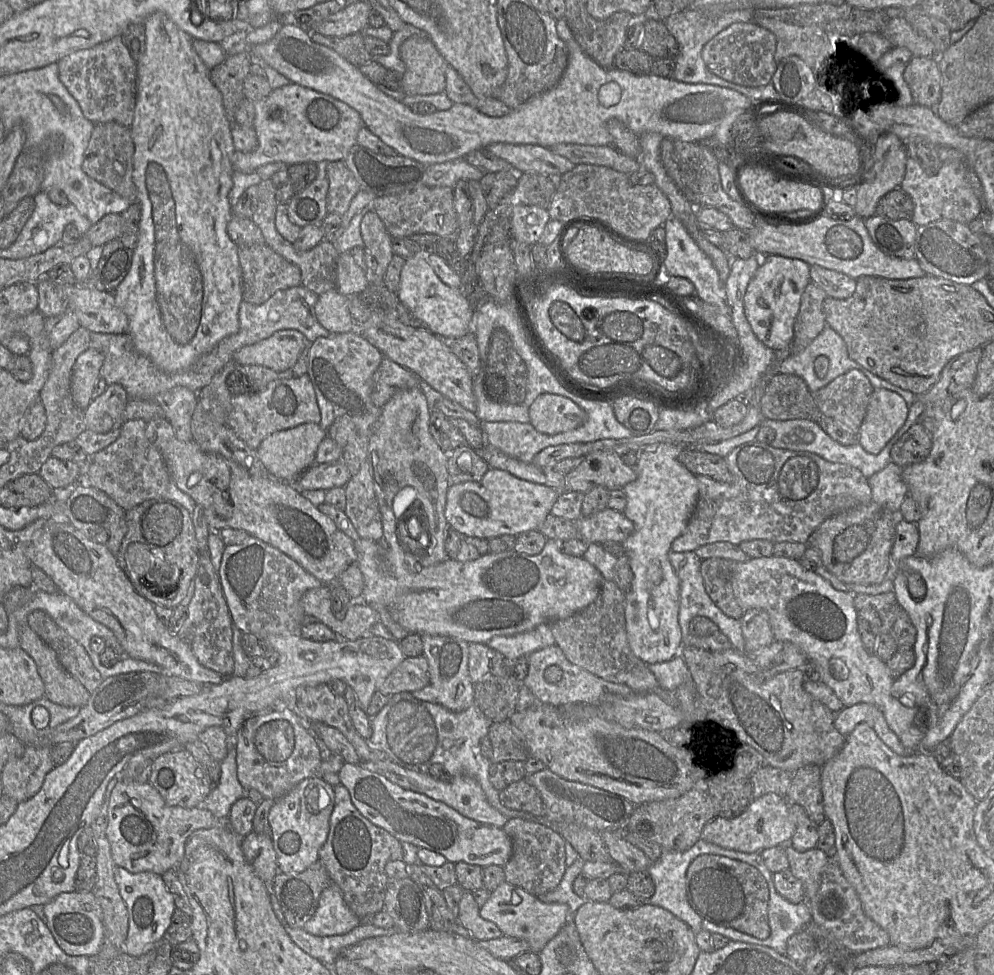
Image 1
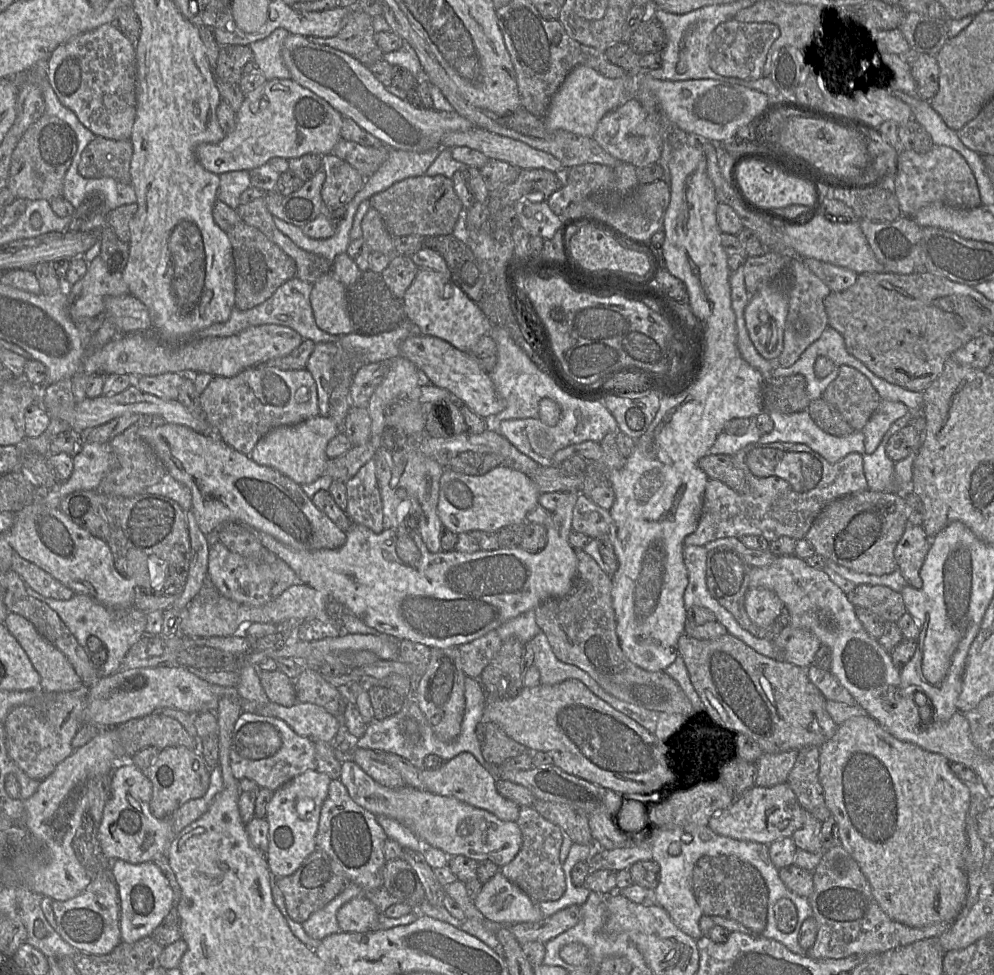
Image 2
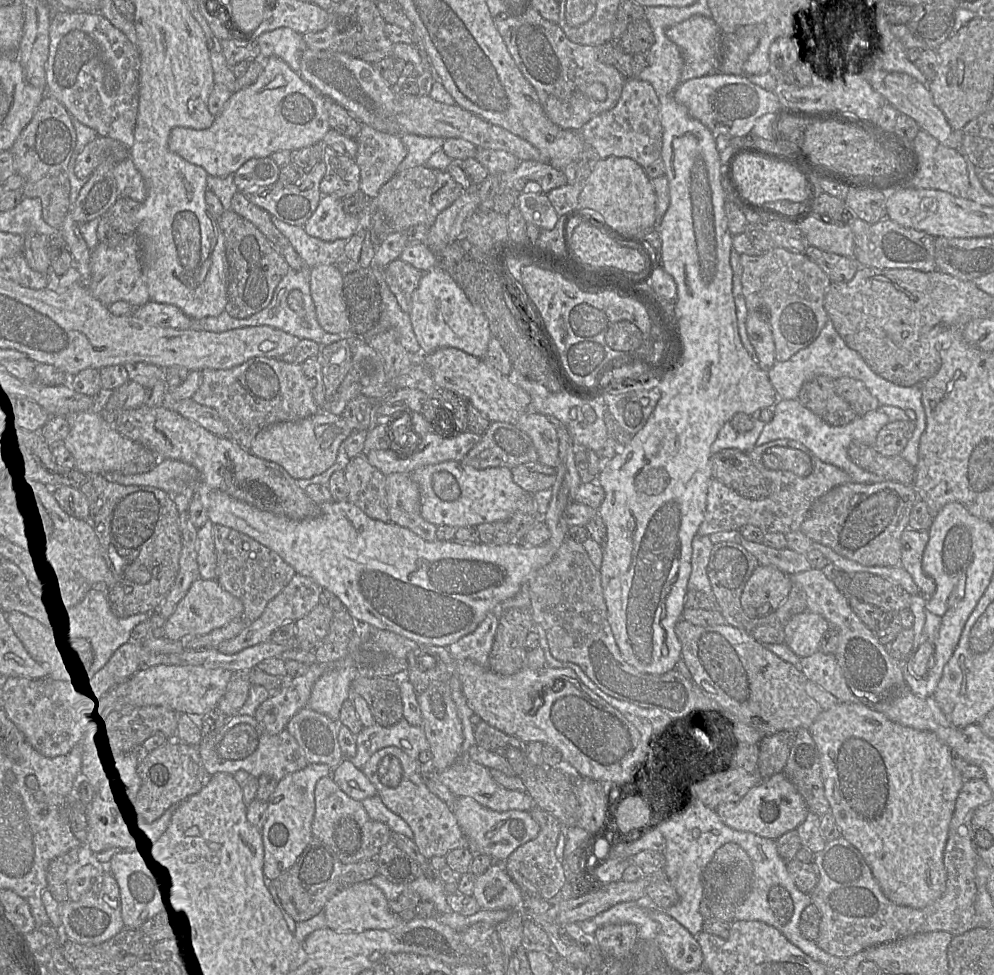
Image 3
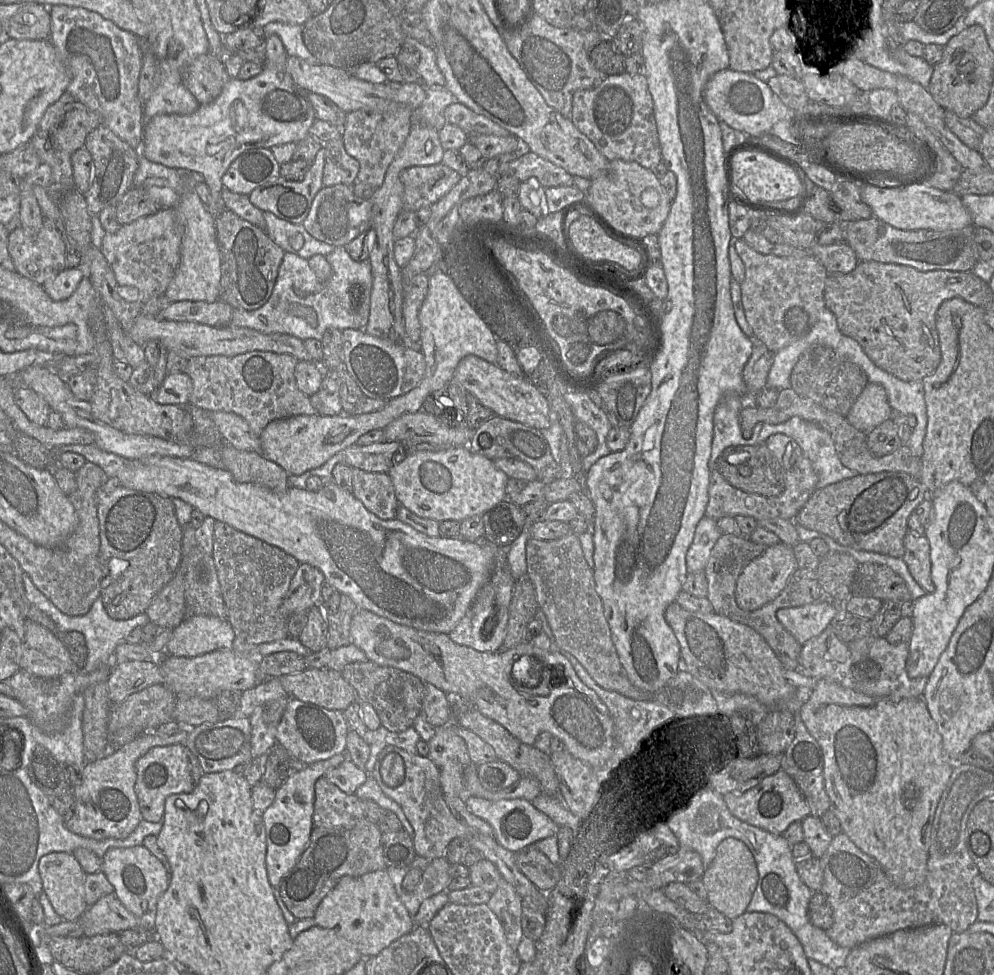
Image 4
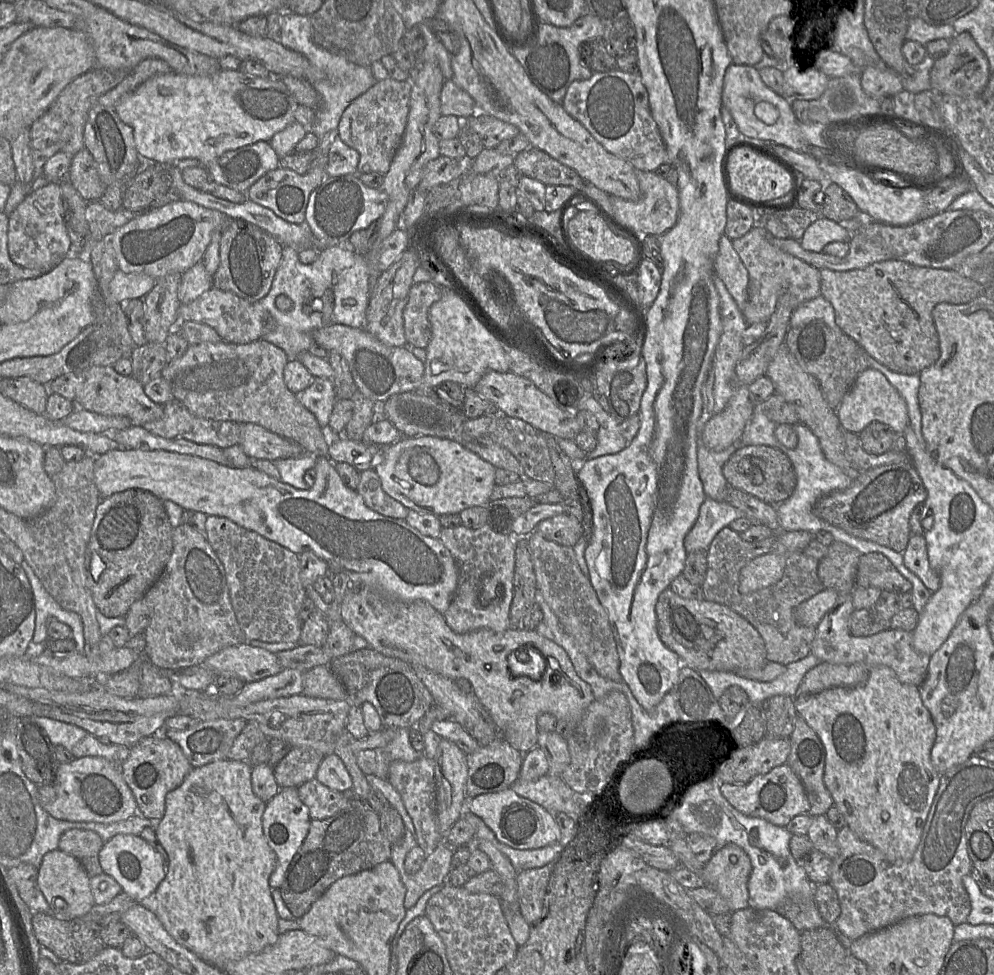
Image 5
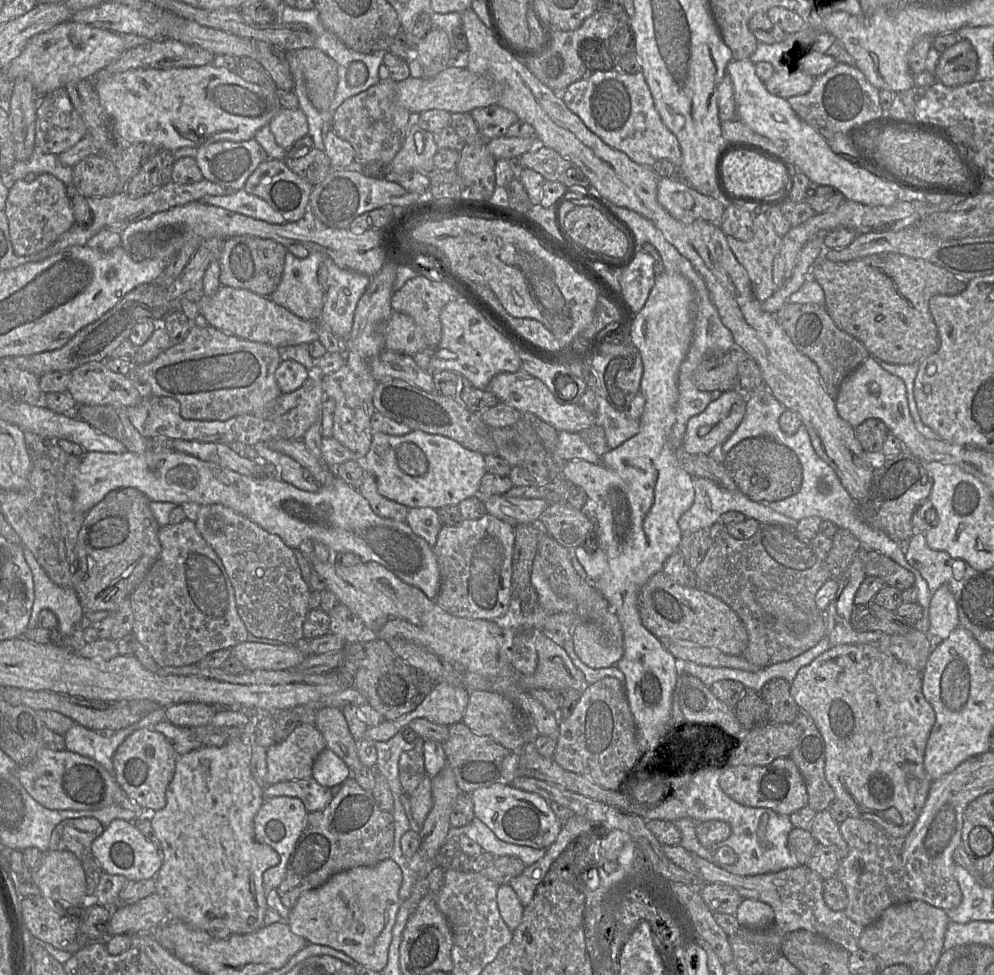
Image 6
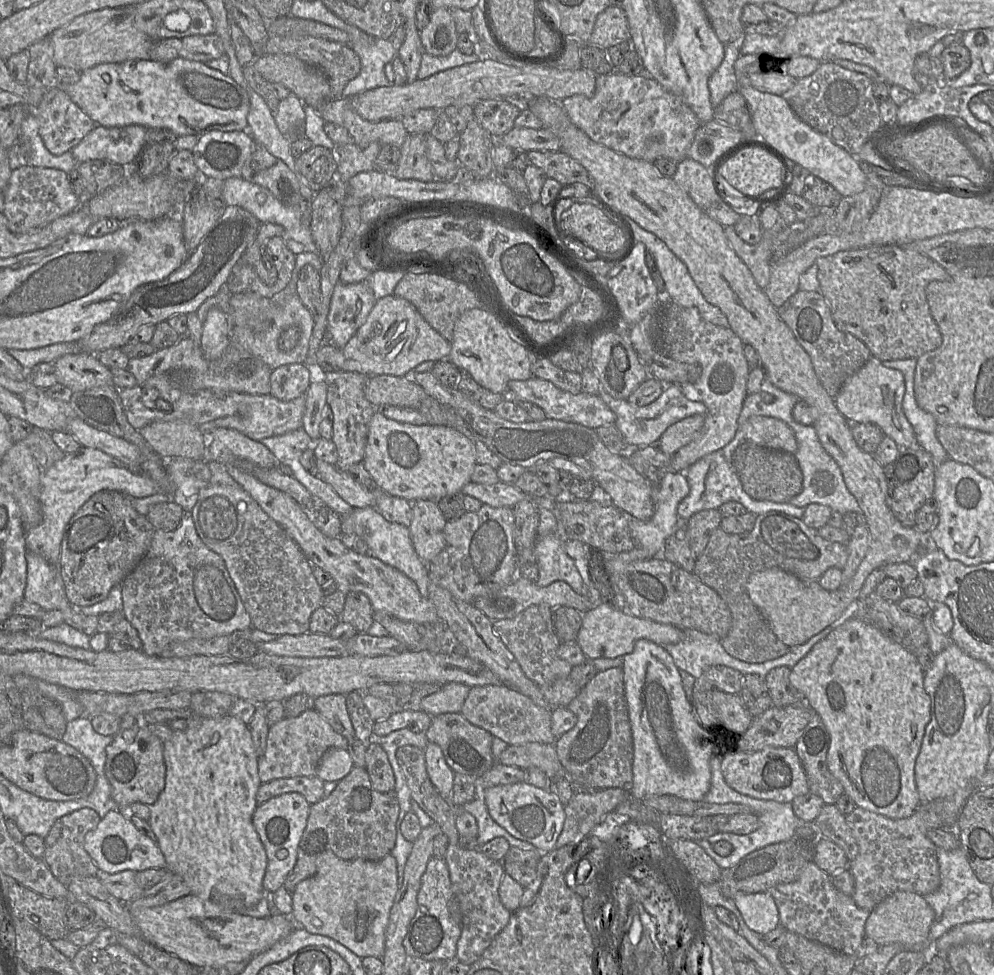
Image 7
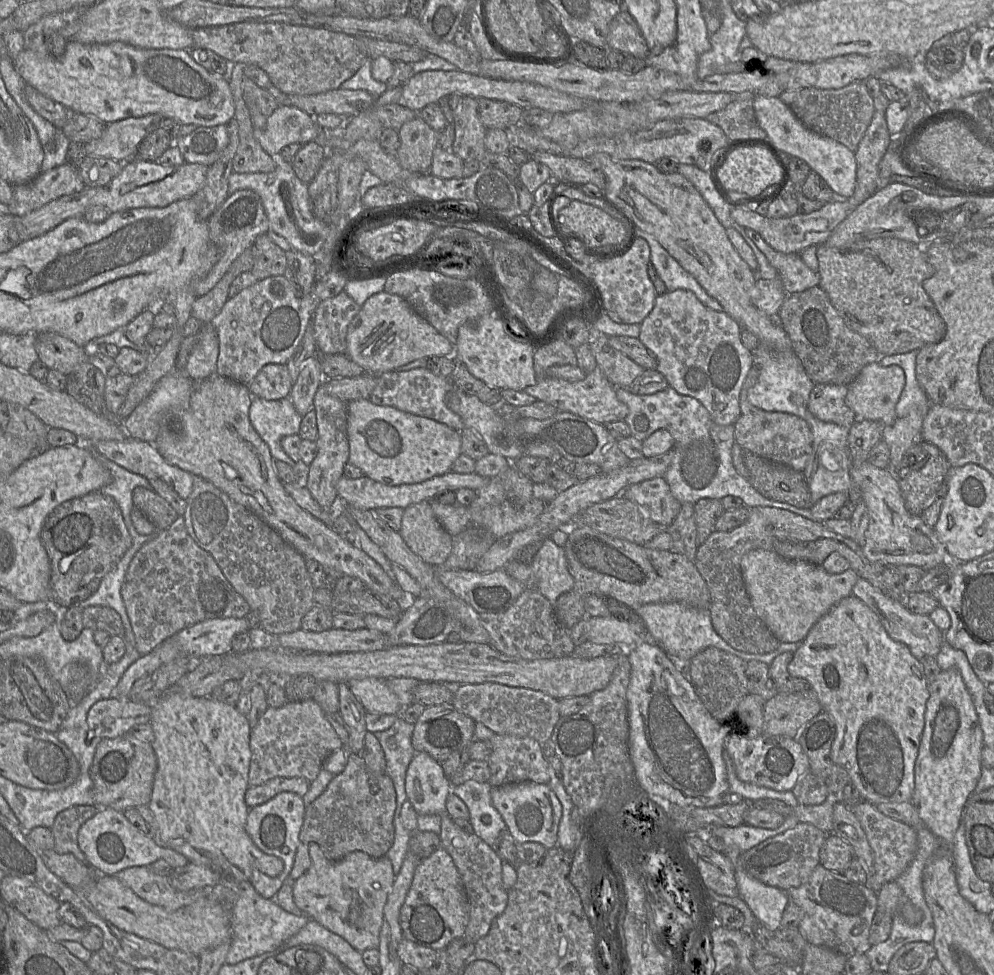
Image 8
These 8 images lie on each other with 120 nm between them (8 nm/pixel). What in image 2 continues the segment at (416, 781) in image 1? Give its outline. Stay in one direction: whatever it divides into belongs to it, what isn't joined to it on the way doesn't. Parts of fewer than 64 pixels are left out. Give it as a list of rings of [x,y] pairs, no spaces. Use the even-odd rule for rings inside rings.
[[[462,752],[436,769],[421,769],[425,790],[440,796],[454,797],[476,808],[484,809],[503,821],[516,821],[520,806],[506,799],[496,789],[496,776],[482,767],[469,752]]]

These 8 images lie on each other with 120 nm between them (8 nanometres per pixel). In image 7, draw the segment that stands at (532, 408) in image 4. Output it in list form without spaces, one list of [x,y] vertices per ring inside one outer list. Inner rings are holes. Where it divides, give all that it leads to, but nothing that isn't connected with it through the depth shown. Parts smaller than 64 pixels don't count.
[[[532,377],[527,380],[511,380],[505,393],[506,397],[511,397],[515,400],[526,400],[536,404],[542,408],[547,418],[573,422],[592,429],[614,424],[616,420],[614,412],[598,395],[591,395],[583,391],[578,394],[571,394],[559,389],[550,381],[538,377]]]

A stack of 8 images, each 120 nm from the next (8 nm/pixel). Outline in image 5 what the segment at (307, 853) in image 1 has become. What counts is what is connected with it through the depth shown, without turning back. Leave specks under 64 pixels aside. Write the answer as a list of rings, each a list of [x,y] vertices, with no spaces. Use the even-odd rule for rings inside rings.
[[[297,787],[280,788],[278,794],[267,802],[262,816],[263,834],[277,856],[276,868],[269,877],[270,888],[281,886],[292,859],[309,832],[310,821],[309,809],[299,798]]]

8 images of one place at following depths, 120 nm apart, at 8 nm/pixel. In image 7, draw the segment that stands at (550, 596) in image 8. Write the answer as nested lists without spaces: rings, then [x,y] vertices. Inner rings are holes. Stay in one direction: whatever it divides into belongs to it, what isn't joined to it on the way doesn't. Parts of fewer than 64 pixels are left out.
[[[554,504],[551,508],[539,509],[539,512],[540,522],[534,548],[538,568],[536,585],[546,587],[553,582],[563,581],[575,593],[586,597],[587,590],[574,560],[565,551],[565,541],[554,516]]]

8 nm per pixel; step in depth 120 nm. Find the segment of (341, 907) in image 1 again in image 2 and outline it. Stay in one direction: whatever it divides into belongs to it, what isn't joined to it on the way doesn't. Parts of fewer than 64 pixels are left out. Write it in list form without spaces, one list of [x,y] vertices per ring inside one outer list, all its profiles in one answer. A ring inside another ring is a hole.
[[[351,883],[327,905],[314,912],[301,924],[304,931],[309,937],[317,940],[322,940],[330,934],[342,932],[336,914],[345,903],[358,896],[364,896],[364,890]]]

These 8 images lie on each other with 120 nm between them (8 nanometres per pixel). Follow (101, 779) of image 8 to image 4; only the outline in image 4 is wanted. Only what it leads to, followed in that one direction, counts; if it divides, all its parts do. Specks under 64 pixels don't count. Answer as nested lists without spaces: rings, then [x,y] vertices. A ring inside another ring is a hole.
[[[183,744],[155,746],[136,761],[135,768],[135,792],[142,820],[152,823],[163,819],[168,796],[192,792],[204,774],[196,756]]]

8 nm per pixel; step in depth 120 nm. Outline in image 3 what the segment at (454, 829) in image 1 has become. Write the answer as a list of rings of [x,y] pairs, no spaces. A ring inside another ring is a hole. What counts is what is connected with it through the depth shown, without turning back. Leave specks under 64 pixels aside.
[[[344,758],[332,770],[331,777],[339,788],[354,800],[362,802],[368,797],[377,795],[375,786],[349,759]],[[457,797],[451,807],[466,839],[467,848],[474,854],[487,855],[494,863],[503,863],[518,847],[536,838],[540,827],[529,811],[497,812],[479,804],[471,797]]]

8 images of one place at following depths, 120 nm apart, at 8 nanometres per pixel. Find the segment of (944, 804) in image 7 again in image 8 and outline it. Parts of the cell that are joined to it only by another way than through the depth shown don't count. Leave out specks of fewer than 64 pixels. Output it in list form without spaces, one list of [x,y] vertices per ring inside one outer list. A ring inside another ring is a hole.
[[[859,801],[851,811],[859,820],[874,853],[872,874],[865,885],[877,893],[887,882],[897,880],[910,865],[918,847],[917,833],[910,825],[886,816],[868,801]]]

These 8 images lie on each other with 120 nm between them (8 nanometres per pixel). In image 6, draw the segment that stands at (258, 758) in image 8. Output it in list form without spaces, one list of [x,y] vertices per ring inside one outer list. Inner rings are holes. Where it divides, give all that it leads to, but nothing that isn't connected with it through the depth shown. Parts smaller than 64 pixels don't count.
[[[299,724],[284,741],[267,749],[267,784],[312,777],[313,765],[326,747],[314,724]]]

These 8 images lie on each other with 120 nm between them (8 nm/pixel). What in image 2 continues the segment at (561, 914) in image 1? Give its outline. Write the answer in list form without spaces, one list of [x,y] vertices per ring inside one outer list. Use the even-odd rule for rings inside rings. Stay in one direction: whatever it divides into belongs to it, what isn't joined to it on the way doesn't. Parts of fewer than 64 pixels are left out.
[[[500,870],[482,885],[481,891],[474,900],[474,905],[485,918],[505,925],[539,922],[545,918],[538,903],[533,901],[517,885],[509,881]]]

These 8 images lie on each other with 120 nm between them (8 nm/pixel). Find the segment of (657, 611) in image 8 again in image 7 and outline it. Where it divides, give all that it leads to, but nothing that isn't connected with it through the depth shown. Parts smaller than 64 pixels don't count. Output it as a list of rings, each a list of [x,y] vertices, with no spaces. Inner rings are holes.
[[[846,610],[844,614],[837,619],[831,626],[826,627],[817,635],[810,638],[804,644],[790,647],[790,651],[773,660],[764,662],[764,663],[747,663],[741,660],[738,660],[732,656],[730,656],[724,649],[723,645],[721,644],[721,639],[710,634],[706,634],[700,632],[698,630],[686,630],[685,638],[677,643],[677,644],[670,644],[664,647],[664,649],[671,655],[673,661],[679,670],[685,671],[688,674],[692,675],[695,679],[699,678],[706,670],[713,666],[727,666],[733,668],[743,675],[747,674],[756,674],[760,677],[766,678],[766,675],[769,673],[770,670],[776,667],[786,666],[792,669],[803,657],[805,657],[808,652],[813,648],[813,646],[826,638],[829,633],[836,628],[838,625],[842,624],[847,619],[854,617],[851,610]]]

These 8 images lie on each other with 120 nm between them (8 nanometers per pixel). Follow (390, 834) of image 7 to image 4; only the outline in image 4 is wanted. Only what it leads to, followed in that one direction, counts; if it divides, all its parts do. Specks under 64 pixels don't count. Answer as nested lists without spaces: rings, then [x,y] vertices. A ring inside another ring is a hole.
[[[366,816],[352,828],[313,826],[306,849],[279,886],[281,897],[293,916],[297,920],[313,918],[321,901],[343,876],[358,877],[386,869],[381,834],[378,825]]]

